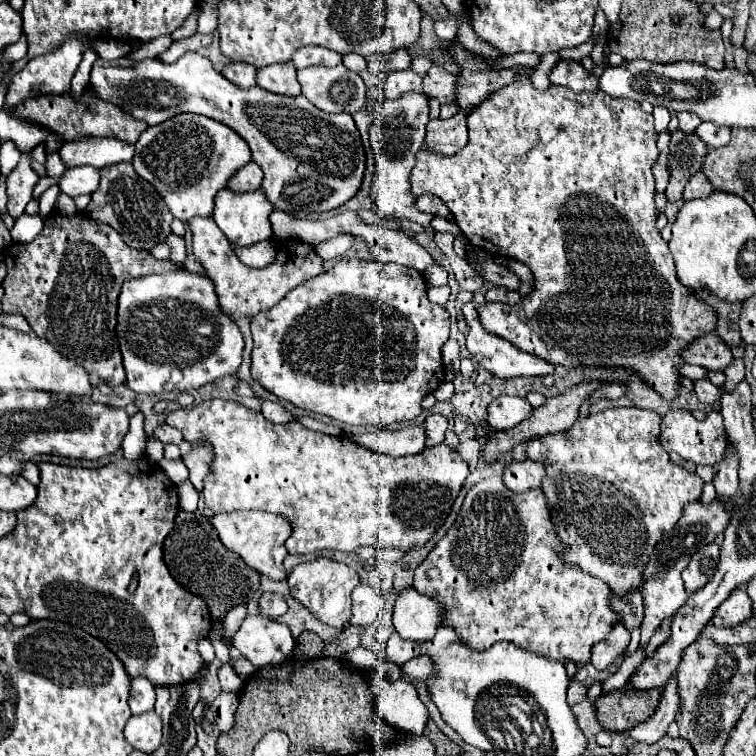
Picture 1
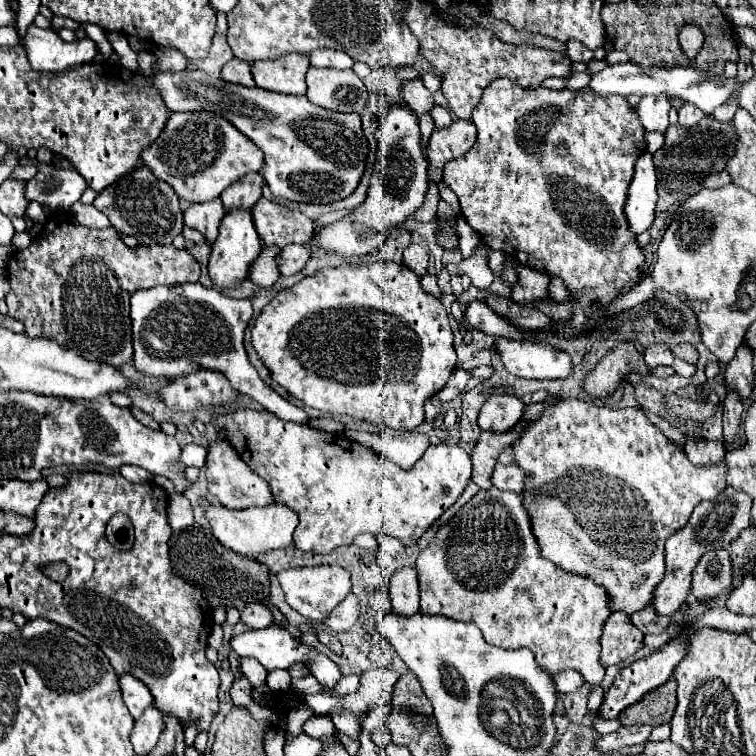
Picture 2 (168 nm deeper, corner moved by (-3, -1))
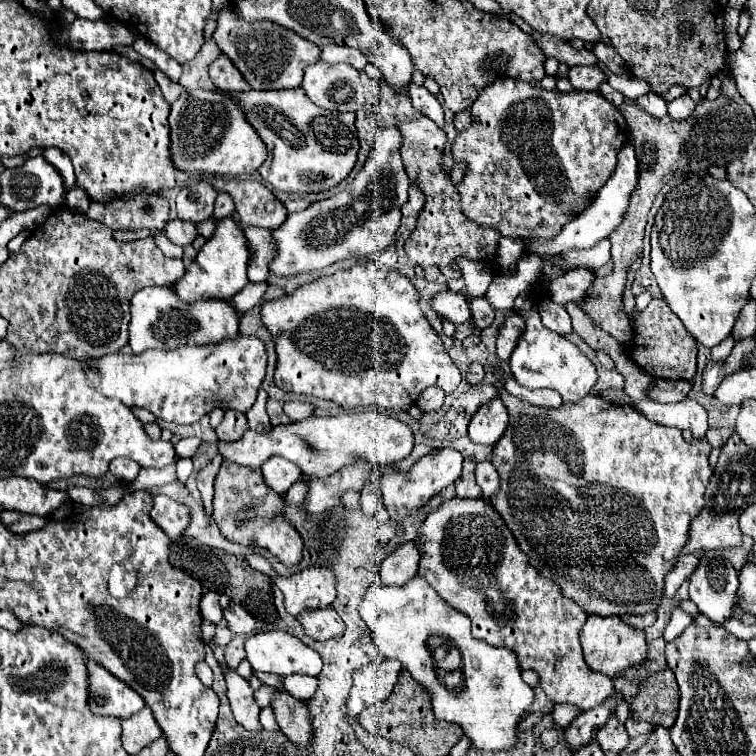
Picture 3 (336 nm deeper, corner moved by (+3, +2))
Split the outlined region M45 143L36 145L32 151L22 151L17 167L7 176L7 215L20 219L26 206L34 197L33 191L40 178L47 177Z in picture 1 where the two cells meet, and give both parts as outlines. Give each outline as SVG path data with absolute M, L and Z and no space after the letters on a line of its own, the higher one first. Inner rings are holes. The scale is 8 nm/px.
M41 143L36 145L31 151L31 155L33 155L33 161L31 161L31 165L33 169L35 169L35 173L37 173L40 178L47 177L47 168L46 168L46 157L48 156L45 151L45 143Z
M22 151L20 156L19 164L6 178L7 215L15 220L25 214L26 206L34 197L33 191L40 181L40 176L31 165L33 161L31 151Z

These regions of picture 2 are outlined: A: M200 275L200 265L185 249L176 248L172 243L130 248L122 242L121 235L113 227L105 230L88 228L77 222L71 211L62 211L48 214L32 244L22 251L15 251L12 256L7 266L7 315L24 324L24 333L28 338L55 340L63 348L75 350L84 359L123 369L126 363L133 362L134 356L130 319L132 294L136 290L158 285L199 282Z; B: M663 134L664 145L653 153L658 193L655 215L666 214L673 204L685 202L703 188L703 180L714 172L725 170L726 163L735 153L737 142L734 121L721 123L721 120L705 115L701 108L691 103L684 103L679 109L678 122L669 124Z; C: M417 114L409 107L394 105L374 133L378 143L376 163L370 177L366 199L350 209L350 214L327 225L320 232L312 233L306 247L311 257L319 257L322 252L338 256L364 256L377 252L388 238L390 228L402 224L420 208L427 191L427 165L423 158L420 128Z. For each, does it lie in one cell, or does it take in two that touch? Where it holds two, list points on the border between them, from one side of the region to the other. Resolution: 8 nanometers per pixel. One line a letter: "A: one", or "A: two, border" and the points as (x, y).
A: one
B: two, border (705, 115), (693, 125), (676, 123)
C: one

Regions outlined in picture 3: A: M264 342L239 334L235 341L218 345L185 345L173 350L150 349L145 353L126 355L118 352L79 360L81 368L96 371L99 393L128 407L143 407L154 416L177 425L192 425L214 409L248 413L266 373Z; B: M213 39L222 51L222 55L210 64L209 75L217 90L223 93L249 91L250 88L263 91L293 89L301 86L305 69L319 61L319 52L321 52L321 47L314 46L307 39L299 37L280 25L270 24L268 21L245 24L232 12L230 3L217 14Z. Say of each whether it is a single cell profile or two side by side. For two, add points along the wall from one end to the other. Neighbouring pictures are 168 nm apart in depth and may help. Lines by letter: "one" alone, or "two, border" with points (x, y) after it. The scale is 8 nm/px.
A: one
B: two, border (222, 54), (229, 59), (250, 87)

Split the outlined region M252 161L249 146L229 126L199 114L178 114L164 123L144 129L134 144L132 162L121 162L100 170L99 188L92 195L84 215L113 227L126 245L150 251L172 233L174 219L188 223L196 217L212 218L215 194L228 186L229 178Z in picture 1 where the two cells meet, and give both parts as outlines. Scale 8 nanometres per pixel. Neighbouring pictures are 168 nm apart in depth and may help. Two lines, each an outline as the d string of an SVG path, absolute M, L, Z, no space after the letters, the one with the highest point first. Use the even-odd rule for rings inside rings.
M178 114L164 123L144 129L134 144L132 158L137 175L154 187L160 197L164 198L173 218L182 223L188 223L196 217L212 218L215 194L222 187L228 186L229 178L251 161L252 154L249 146L246 146L245 139L224 123L199 114Z
M132 162L103 167L100 170L99 188L90 197L84 215L113 227L125 240L126 245L133 249L150 251L172 233L171 223L174 218L164 198L160 197L150 183L146 183L145 179L137 175Z

